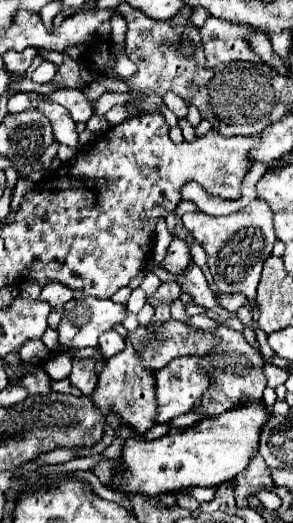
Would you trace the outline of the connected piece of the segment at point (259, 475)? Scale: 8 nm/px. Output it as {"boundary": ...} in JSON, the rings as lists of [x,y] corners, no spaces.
{"boundary":[[[254,453],[250,457],[248,467],[236,475],[236,499],[238,499],[238,507],[246,507],[246,497],[250,493],[260,493],[266,491],[266,487],[274,485],[272,477],[268,473],[268,467],[262,459],[260,453]]]}

